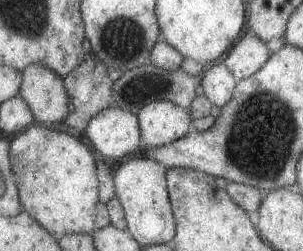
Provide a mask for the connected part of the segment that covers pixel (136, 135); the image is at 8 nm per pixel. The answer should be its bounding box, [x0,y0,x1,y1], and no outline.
[87,107,145,160]

